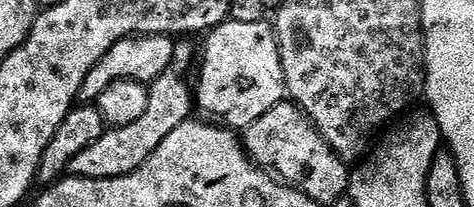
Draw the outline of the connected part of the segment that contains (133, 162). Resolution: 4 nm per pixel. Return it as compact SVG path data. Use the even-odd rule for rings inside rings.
M187 42L176 43L173 62L164 72L151 81L149 85L149 106L145 106L145 114L137 118L137 122L129 122L129 126L120 128L108 127L81 154L69 162L67 172L73 176L89 178L90 180L100 180L101 178L117 178L137 170L181 126L184 122L192 119L193 116L193 88L187 85L187 71L192 71L197 60L197 48ZM192 63L192 64L191 64ZM192 108L192 112L191 112Z

